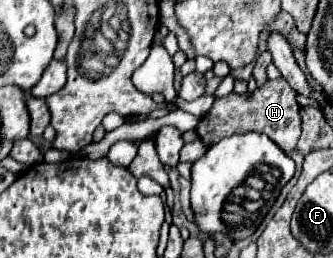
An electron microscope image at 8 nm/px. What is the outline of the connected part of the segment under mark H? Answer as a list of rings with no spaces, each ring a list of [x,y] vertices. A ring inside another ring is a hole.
[[[268,80],[264,86],[256,88],[252,94],[228,94],[224,98],[216,98],[212,108],[200,118],[196,134],[206,144],[212,146],[224,136],[244,134],[244,132],[264,132],[274,140],[286,154],[292,154],[298,138],[302,134],[302,120],[300,120],[300,104],[296,102],[298,92],[284,80]]]

